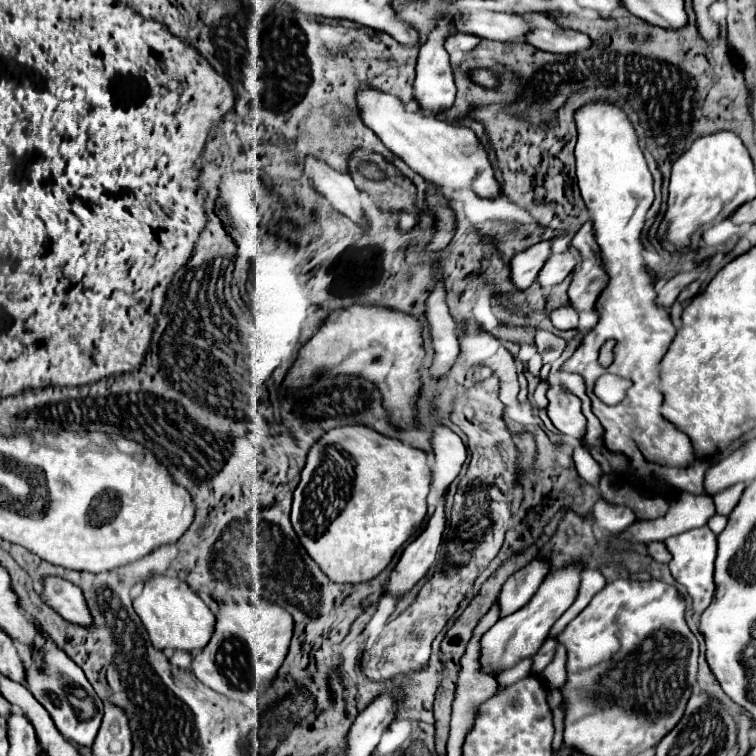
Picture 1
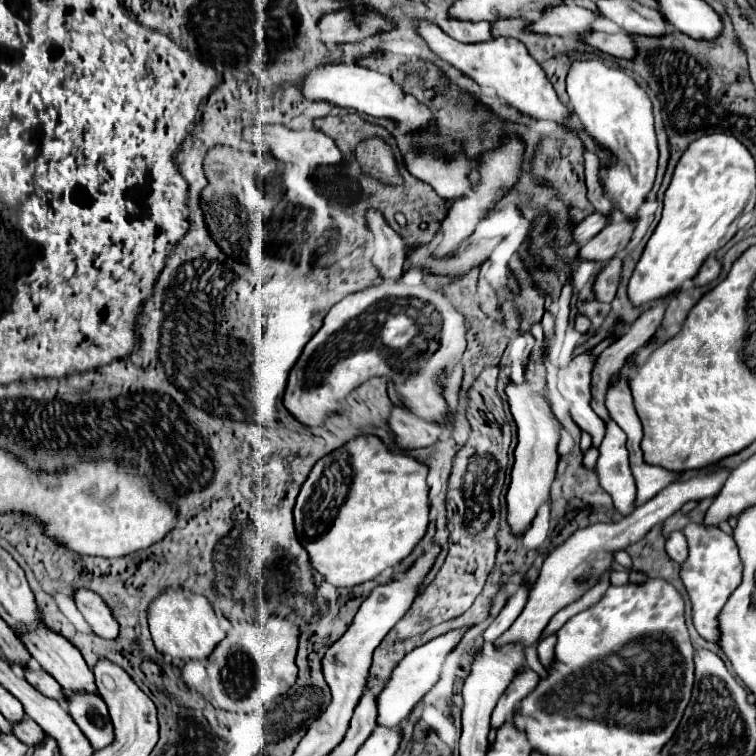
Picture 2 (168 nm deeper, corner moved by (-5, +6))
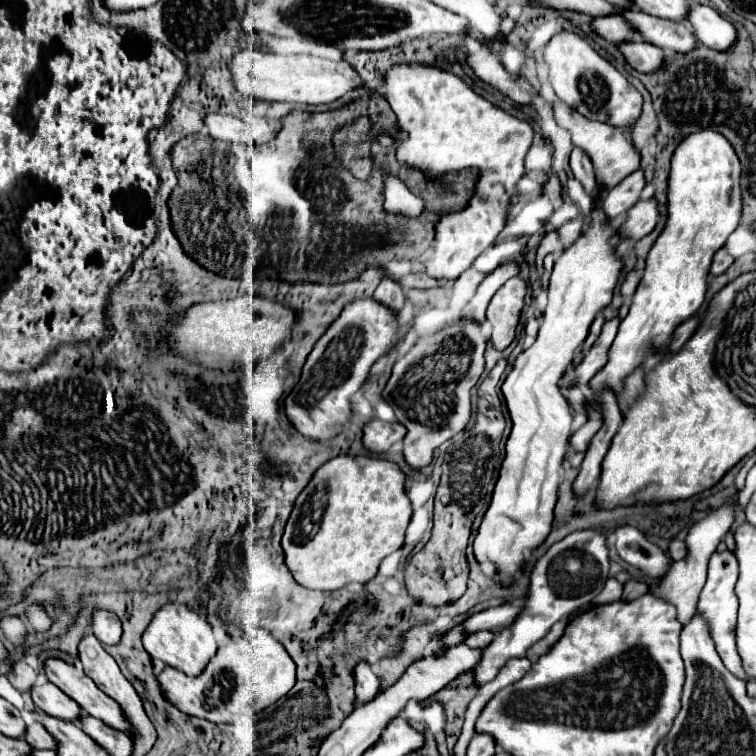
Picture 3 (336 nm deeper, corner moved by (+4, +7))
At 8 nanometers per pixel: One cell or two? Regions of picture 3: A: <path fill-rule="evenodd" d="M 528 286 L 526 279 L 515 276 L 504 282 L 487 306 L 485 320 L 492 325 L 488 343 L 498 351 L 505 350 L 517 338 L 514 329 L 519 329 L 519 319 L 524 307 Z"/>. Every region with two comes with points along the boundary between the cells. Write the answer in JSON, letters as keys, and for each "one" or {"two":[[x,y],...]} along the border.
{"A":"one"}

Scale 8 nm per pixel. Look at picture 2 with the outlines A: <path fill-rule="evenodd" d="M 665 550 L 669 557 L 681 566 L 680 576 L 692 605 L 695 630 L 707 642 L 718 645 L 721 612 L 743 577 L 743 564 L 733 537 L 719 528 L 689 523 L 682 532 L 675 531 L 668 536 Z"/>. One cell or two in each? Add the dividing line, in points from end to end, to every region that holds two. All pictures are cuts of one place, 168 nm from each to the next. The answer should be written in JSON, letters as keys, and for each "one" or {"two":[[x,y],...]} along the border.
{"A":{"two":[[681,533],[685,536],[688,546],[688,555],[681,564]]}}

